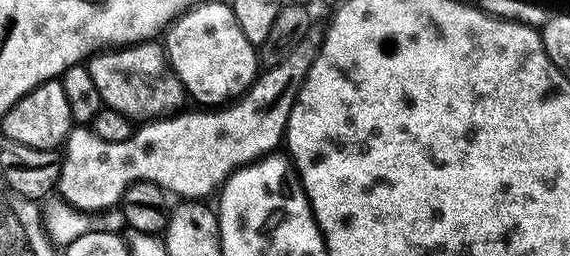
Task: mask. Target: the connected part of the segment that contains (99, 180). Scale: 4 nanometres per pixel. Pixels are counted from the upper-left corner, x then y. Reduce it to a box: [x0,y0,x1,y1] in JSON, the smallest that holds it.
[58,29,323,212]

